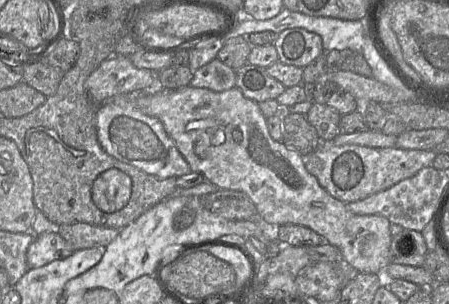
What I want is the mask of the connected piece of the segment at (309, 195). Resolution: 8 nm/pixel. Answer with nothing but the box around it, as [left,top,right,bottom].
[120,85,391,274]

